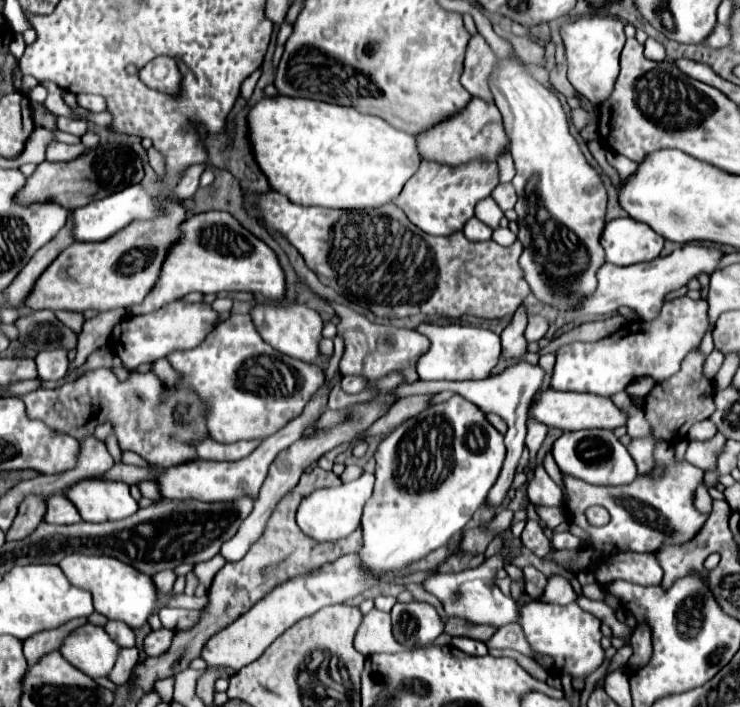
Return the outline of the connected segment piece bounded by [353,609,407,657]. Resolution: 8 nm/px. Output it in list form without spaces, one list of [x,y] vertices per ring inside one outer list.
[[[371,609],[367,615],[363,615],[363,621],[361,621],[361,627],[357,629],[353,645],[365,657],[373,653],[397,653],[407,649],[393,639],[389,613],[379,609]]]

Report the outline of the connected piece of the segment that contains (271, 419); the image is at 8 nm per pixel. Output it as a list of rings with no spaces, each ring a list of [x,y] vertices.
[[[231,315],[221,321],[207,339],[189,351],[175,351],[169,363],[185,375],[181,387],[193,389],[209,403],[207,429],[219,443],[267,439],[305,409],[313,391],[325,383],[319,365],[307,365],[289,355],[279,355],[261,339],[249,315]]]

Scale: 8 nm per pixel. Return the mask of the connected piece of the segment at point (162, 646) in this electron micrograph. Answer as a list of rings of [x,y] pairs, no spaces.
[[[157,629],[157,631],[151,631],[145,641],[143,641],[143,651],[149,655],[149,657],[157,657],[161,653],[165,653],[171,645],[171,639],[173,639],[173,631],[171,629]]]

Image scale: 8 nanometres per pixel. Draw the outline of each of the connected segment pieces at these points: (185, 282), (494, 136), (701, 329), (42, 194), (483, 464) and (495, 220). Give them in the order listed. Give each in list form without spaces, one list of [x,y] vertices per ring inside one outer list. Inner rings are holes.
[[[205,211],[185,219],[181,225],[181,239],[173,243],[165,263],[161,265],[161,279],[157,279],[157,287],[149,291],[145,303],[129,307],[129,313],[143,315],[157,311],[165,303],[181,299],[191,291],[249,291],[263,295],[267,301],[281,301],[285,293],[285,277],[277,255],[261,239],[249,233],[233,215],[225,211]]]
[[[477,97],[471,99],[467,107],[461,109],[455,117],[443,119],[437,127],[429,127],[429,131],[415,135],[415,139],[417,151],[423,159],[431,159],[445,165],[463,165],[471,159],[495,161],[497,155],[509,145],[509,137],[505,135],[499,109]]]
[[[677,297],[663,305],[659,319],[653,323],[631,321],[609,337],[595,343],[569,343],[555,351],[555,371],[551,389],[555,391],[581,391],[611,397],[623,391],[637,377],[653,377],[655,383],[669,379],[679,371],[681,361],[689,351],[697,349],[703,335],[711,329],[707,317],[707,301],[693,301],[689,297]]]
[[[121,143],[101,145],[87,155],[81,155],[73,161],[65,163],[51,163],[43,161],[37,165],[37,171],[27,179],[25,187],[19,191],[19,203],[35,203],[35,201],[57,201],[65,209],[77,209],[93,199],[103,199],[111,193],[117,193],[129,185],[135,185],[143,179],[143,165],[137,153]]]
[[[453,395],[449,401],[431,405],[383,437],[377,445],[375,461],[377,481],[361,517],[363,549],[359,551],[359,557],[365,569],[373,573],[389,573],[419,561],[427,553],[447,545],[455,533],[463,531],[465,523],[485,503],[489,489],[499,477],[505,461],[505,445],[503,435],[487,421],[485,413],[477,405],[469,403],[461,395]]]
[[[487,197],[487,199],[483,199],[481,203],[477,203],[475,213],[477,213],[477,219],[483,221],[485,225],[489,225],[491,229],[497,229],[497,227],[499,227],[499,221],[501,221],[501,217],[503,217],[503,211],[501,211],[499,205],[493,201],[493,197]]]

